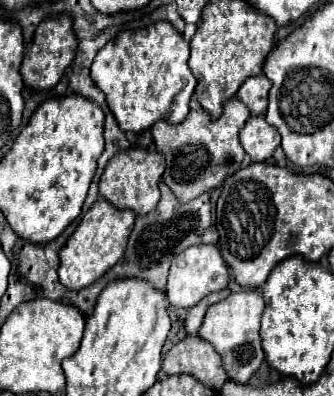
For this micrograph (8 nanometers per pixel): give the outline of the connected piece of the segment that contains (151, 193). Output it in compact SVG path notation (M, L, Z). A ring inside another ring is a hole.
M127 149L107 163L101 179L99 179L99 193L117 209L131 209L137 215L149 213L159 201L159 179L165 171L165 157L155 151L147 149Z

